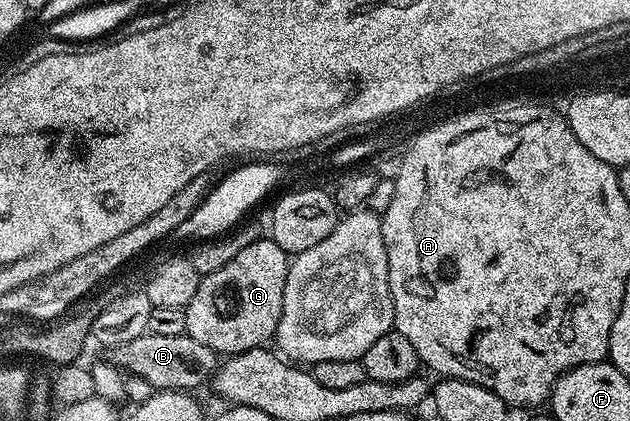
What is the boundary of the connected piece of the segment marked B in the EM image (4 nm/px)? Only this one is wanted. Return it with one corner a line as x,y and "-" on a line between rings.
146,331
140,338
132,338
132,342
124,342
124,346
112,349
112,360
118,368
131,376
139,376
155,390
190,392
198,390
194,388
201,384
211,383
214,373
218,371
220,356
188,335
161,335

